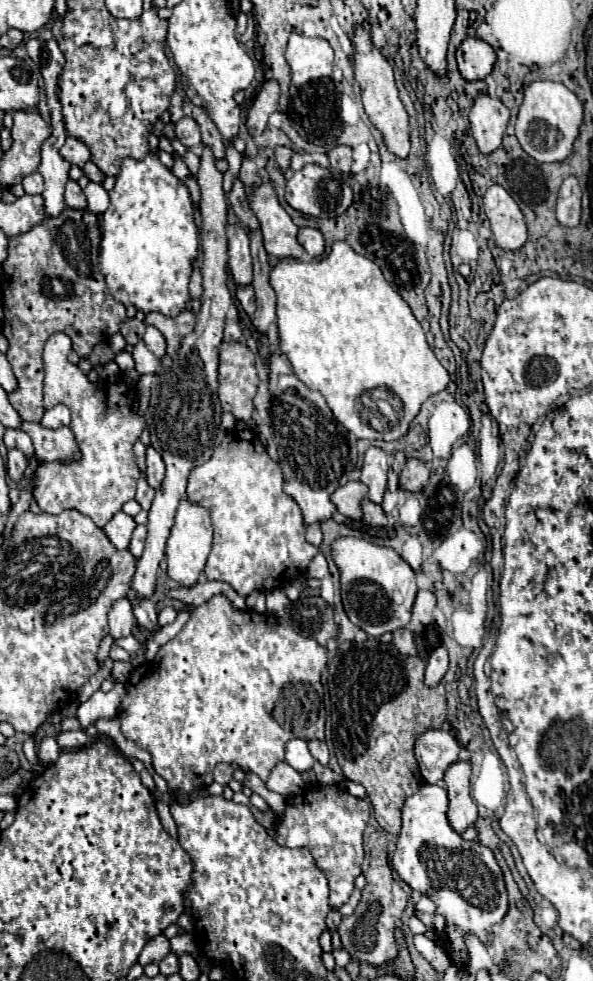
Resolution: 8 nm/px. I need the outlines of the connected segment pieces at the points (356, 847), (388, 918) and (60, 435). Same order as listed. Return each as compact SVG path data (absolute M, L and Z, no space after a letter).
M309 787L303 793L287 799L285 813L277 821L275 841L287 847L305 847L313 853L319 869L329 881L329 905L339 909L347 903L363 863L363 831L371 813L369 799L357 799L343 787Z
M375 831L369 839L371 847L371 867L365 873L367 887L361 891L361 901L353 915L343 917L339 925L339 935L343 941L343 949L349 955L355 955L357 961L367 961L371 965L381 965L387 961L393 961L397 957L397 945L395 945L395 921L401 917L407 895L399 883L391 875L389 859L387 859L387 841L383 831Z
M23 423L23 431L31 437L39 461L73 461L77 457L77 443L69 427L41 429L39 423Z

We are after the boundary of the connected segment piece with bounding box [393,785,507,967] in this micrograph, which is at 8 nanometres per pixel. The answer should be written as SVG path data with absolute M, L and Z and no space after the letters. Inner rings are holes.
M421 785L421 789L417 793L413 793L411 797L405 799L403 805L403 827L401 833L397 837L397 851L393 857L393 867L399 873L399 877L413 889L419 891L423 895L427 895L429 899L433 899L433 903L437 905L437 913L441 913L447 919L447 949L449 949L449 957L455 965L465 965L469 955L467 949L463 945L463 935L465 933L473 933L477 935L483 943L489 941L489 933L487 927L495 925L501 921L501 917L505 915L507 909L507 891L505 891L505 883L503 883L503 873L491 853L491 849L483 847L477 841L465 841L461 839L459 833L455 833L447 821L447 791L439 785Z

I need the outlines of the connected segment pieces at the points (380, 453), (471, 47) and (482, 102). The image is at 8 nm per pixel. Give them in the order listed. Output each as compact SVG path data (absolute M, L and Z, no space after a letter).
M369 447L363 457L361 467L361 483L369 489L369 499L373 503L381 503L383 493L387 489L387 471L391 465L391 455L379 447Z
M467 37L457 49L459 73L467 81L485 79L495 65L495 51L477 37Z
M477 95L475 105L469 113L469 121L471 135L477 141L479 151L489 155L501 145L501 137L509 121L509 111L501 101L497 101L497 97Z

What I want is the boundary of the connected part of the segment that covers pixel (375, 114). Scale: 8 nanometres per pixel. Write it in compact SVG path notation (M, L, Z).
M361 25L353 27L353 73L355 81L361 87L363 107L373 125L383 133L383 141L391 153L397 157L407 157L409 153L409 121L407 111L399 99L399 91L393 79L393 67L381 55L381 51L373 45L371 35Z

